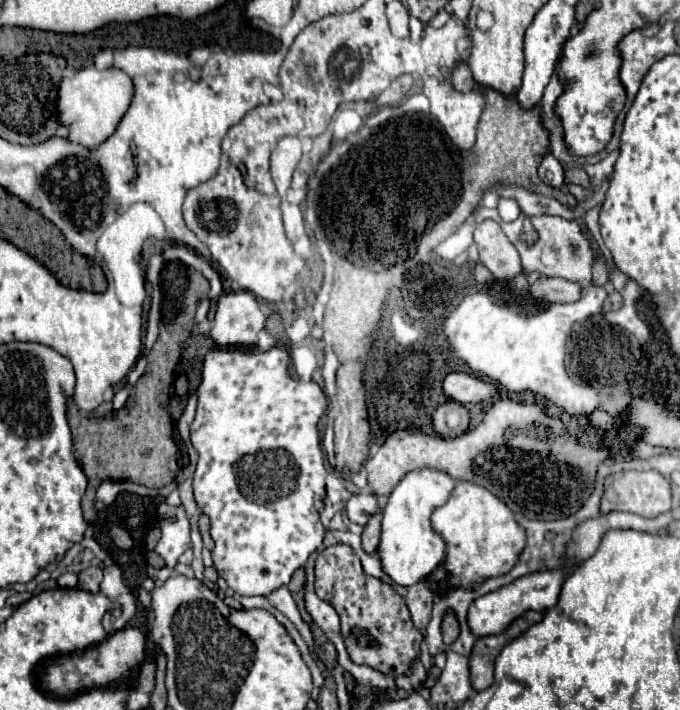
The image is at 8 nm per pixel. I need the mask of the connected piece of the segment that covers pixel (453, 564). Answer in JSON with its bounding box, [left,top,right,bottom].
[432,481,526,589]

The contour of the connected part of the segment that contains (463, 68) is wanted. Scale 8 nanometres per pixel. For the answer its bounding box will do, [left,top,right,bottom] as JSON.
[452,61,476,91]

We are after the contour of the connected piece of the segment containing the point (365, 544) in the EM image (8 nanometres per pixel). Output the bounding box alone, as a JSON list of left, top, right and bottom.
[362,515,382,553]

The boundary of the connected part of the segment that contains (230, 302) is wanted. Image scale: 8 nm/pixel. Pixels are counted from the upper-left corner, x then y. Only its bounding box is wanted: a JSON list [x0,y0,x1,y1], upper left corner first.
[210,291,266,345]

